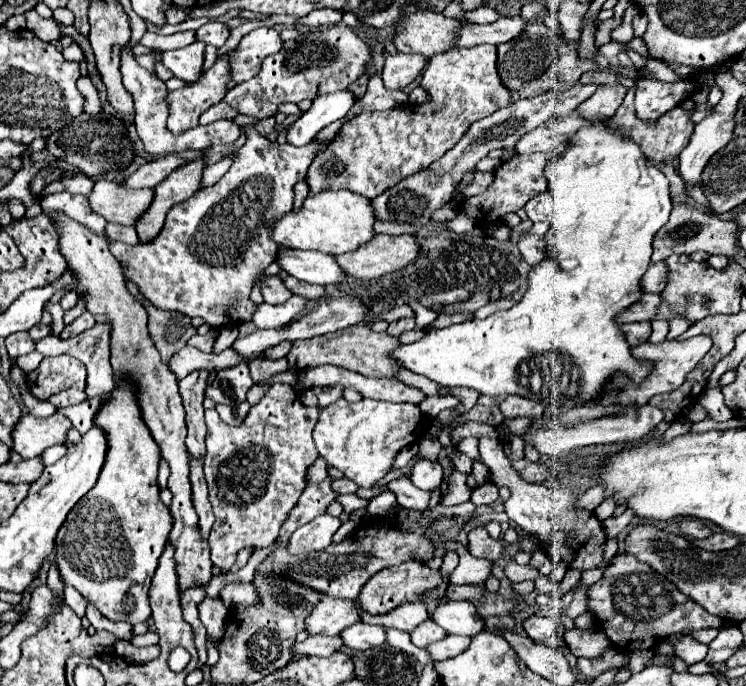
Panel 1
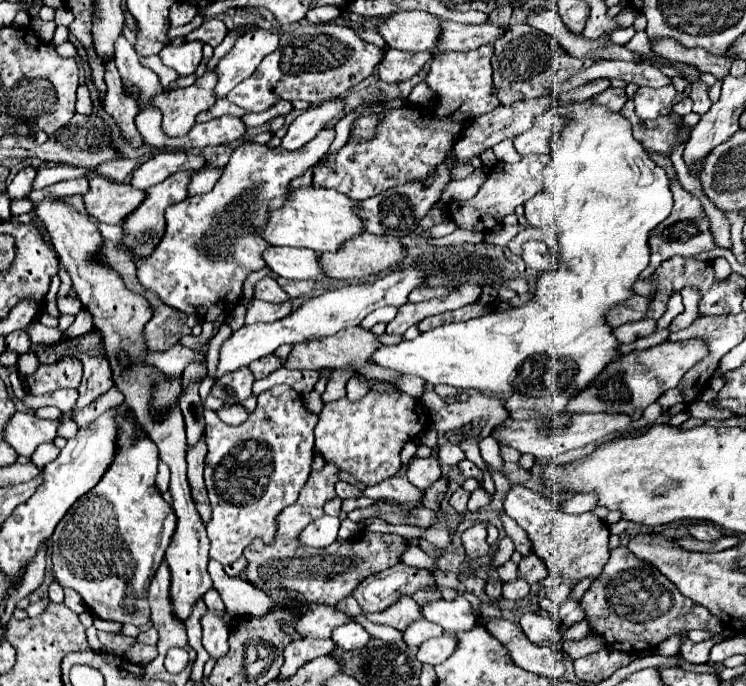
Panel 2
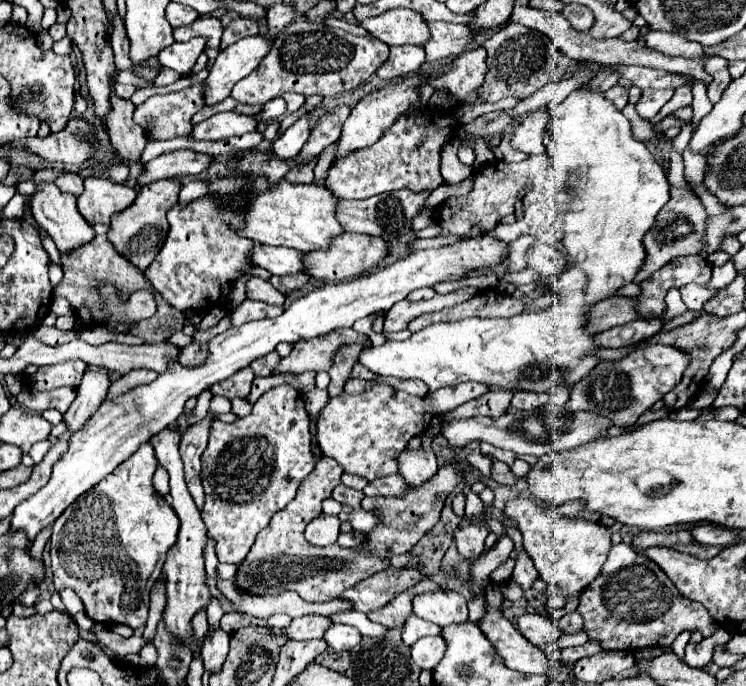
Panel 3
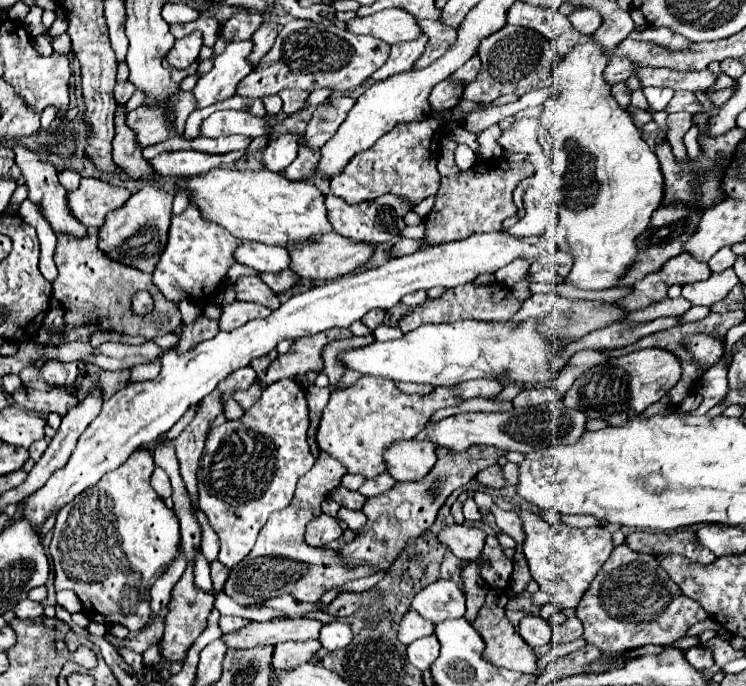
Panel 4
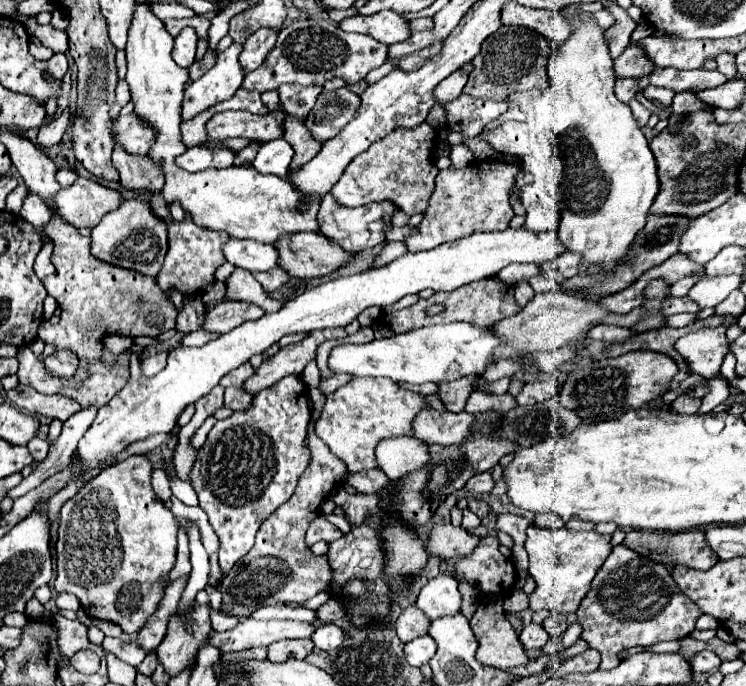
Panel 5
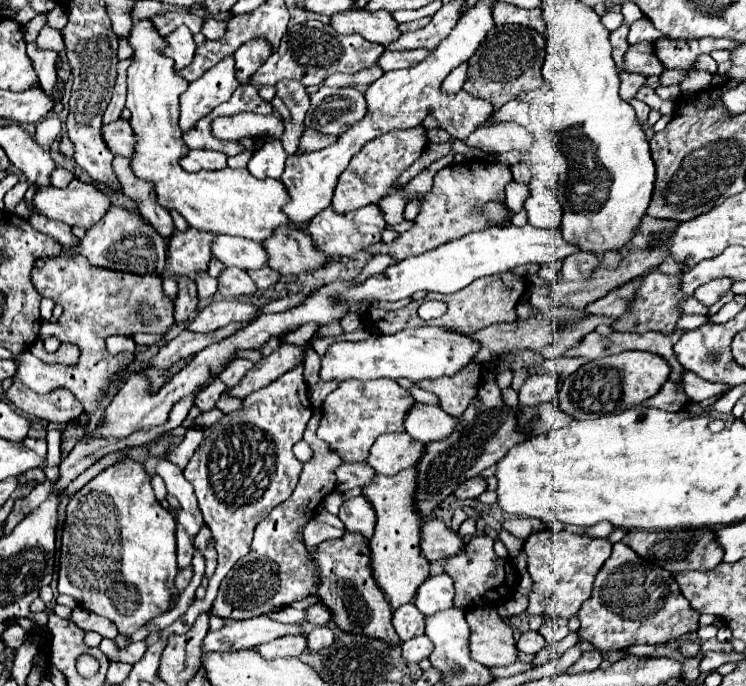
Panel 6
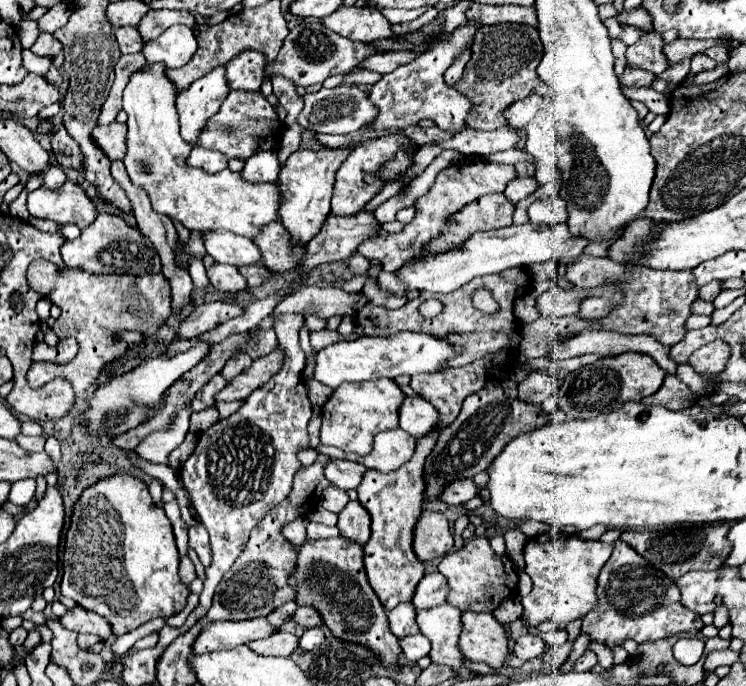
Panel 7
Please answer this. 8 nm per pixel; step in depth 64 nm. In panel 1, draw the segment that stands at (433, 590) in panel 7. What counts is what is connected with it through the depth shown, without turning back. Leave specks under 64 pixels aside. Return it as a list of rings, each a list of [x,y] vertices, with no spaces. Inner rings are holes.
[[[446,602],[434,610],[434,622],[446,630],[446,634],[476,636],[484,630],[484,618],[478,614],[472,602]]]

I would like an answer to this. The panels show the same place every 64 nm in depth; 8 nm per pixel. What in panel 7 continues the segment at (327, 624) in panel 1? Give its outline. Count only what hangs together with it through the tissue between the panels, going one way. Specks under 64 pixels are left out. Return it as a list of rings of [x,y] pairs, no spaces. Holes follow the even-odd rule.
[[[252,618],[242,622],[212,622],[204,626],[200,636],[196,638],[194,652],[206,654],[214,650],[232,650],[252,640],[272,636],[276,634],[276,630],[278,628],[272,626],[266,618]]]

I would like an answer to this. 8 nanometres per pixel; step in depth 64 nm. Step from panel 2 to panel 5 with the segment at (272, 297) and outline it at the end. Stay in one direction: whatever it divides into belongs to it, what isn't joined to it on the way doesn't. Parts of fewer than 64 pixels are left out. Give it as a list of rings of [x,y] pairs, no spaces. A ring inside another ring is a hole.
[[[236,268],[236,272],[226,282],[226,298],[258,304],[266,312],[276,312],[282,308],[282,302],[270,298],[270,294],[262,288],[262,284],[252,276],[252,272],[244,268]]]

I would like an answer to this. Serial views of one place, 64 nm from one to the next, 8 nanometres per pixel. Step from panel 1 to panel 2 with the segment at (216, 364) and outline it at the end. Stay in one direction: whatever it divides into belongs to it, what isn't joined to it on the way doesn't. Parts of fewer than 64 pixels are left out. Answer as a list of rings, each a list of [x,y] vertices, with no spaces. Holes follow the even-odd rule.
[[[176,344],[172,348],[168,348],[166,352],[150,352],[148,358],[146,358],[146,362],[150,366],[160,368],[168,376],[182,376],[188,364],[192,364],[192,362],[204,364],[206,356],[200,354],[200,352],[196,352],[196,350],[186,348],[182,344]]]

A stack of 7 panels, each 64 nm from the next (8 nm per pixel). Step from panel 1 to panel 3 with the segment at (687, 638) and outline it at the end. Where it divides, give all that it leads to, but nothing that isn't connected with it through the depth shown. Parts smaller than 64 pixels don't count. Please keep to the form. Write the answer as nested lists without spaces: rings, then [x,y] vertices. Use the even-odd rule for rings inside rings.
[[[718,628],[716,634],[710,638],[704,638],[700,644],[688,644],[686,646],[686,664],[692,668],[704,668],[712,660],[712,652],[718,644],[724,644],[730,640],[730,632],[724,628]]]

